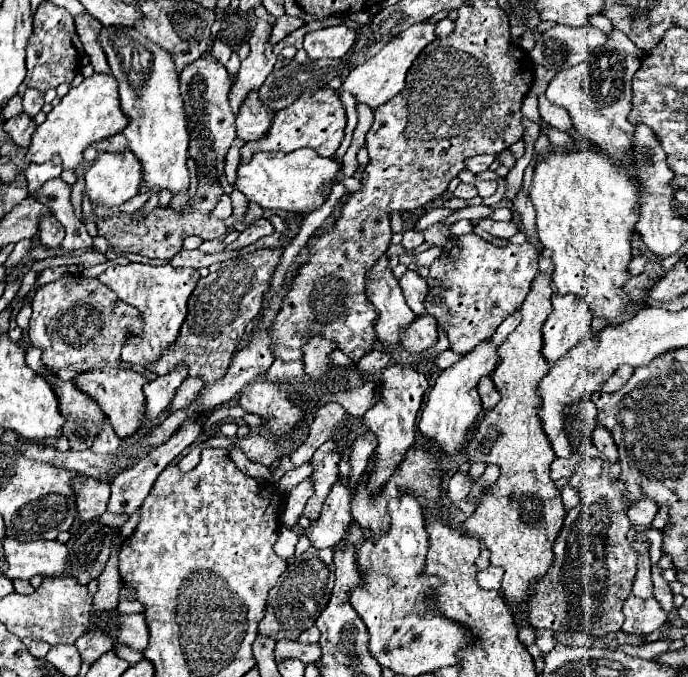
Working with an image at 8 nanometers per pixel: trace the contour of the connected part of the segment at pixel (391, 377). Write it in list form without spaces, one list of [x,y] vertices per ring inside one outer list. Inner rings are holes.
[[[391,365],[381,373],[381,401],[365,413],[365,423],[367,427],[377,435],[379,445],[375,451],[375,461],[373,469],[369,471],[367,479],[367,491],[371,497],[381,495],[383,485],[389,481],[389,477],[397,471],[397,467],[403,463],[409,447],[415,443],[415,421],[417,413],[423,403],[423,395],[427,389],[427,379],[419,371],[415,371],[409,365]]]

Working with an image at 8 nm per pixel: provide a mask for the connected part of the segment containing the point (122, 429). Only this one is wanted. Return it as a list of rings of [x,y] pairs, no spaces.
[[[105,367],[99,371],[87,371],[87,373],[79,373],[73,379],[73,385],[79,387],[79,391],[83,391],[85,395],[93,397],[93,401],[99,403],[99,407],[103,409],[103,413],[109,417],[115,433],[123,439],[127,435],[133,435],[139,427],[141,427],[141,417],[143,417],[143,391],[141,387],[147,383],[147,379],[133,371],[133,369],[121,369],[121,367]]]

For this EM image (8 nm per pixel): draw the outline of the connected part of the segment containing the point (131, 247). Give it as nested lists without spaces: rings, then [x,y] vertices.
[[[205,175],[203,179],[199,179],[197,193],[195,193],[193,201],[183,209],[183,213],[175,213],[169,207],[165,207],[165,209],[157,207],[143,221],[133,221],[131,215],[119,215],[119,217],[113,215],[107,221],[99,221],[97,231],[99,231],[99,235],[107,237],[109,245],[113,245],[117,251],[139,253],[139,255],[145,255],[151,259],[171,259],[171,257],[175,257],[175,253],[181,251],[183,239],[187,235],[199,235],[201,239],[213,239],[213,237],[223,239],[227,235],[225,221],[209,217],[211,209],[219,201],[219,195],[221,195],[221,189],[211,181],[211,175]]]

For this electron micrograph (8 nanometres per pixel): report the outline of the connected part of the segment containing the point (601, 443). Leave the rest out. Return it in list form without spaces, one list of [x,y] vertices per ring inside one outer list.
[[[597,427],[597,429],[593,431],[593,443],[595,443],[595,447],[599,449],[601,457],[603,457],[603,459],[607,459],[611,465],[619,461],[615,441],[613,441],[611,433],[609,433],[605,427]]]

